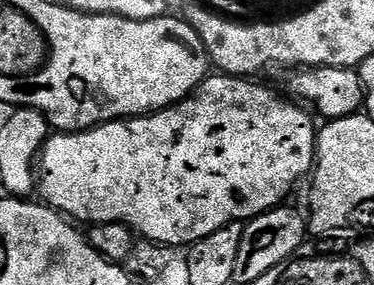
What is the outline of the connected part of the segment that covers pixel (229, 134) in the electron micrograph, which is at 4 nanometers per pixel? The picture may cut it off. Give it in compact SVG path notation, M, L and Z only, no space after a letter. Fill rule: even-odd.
M221 72L215 73L215 75L215 78L214 75L208 76L194 89L193 94L188 95L185 100L178 102L175 106L169 106L166 110L155 110L153 114L143 114L116 122L103 122L100 126L93 126L92 129L81 132L51 133L50 137L43 142L36 163L36 186L40 194L42 190L41 201L52 207L53 210L57 210L59 214L69 216L79 223L122 222L145 241L158 242L161 246L175 248L189 247L195 242L204 240L204 236L212 236L212 232L216 232L228 224L245 223L251 218L260 216L265 210L281 207L285 203L282 201L289 196L290 189L305 174L307 177L314 169L316 125L314 126L313 120L310 119L311 111L303 108L297 101L291 100L289 97L286 97L287 99L277 98L268 87L258 83L261 81Z

